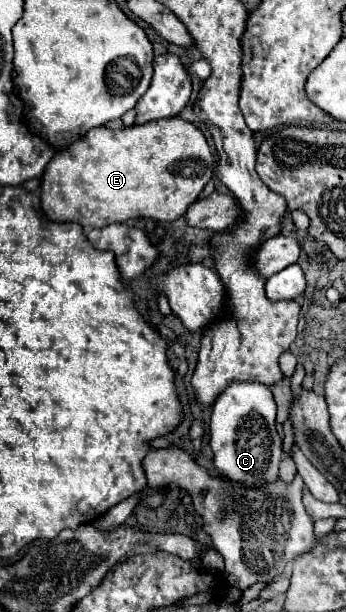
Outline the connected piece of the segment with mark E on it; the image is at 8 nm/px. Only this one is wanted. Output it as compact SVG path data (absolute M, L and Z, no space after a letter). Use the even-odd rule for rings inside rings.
M179 116L123 130L97 128L49 162L41 178L41 206L51 220L73 220L85 230L129 218L173 222L199 198L213 174L215 162L205 136Z

